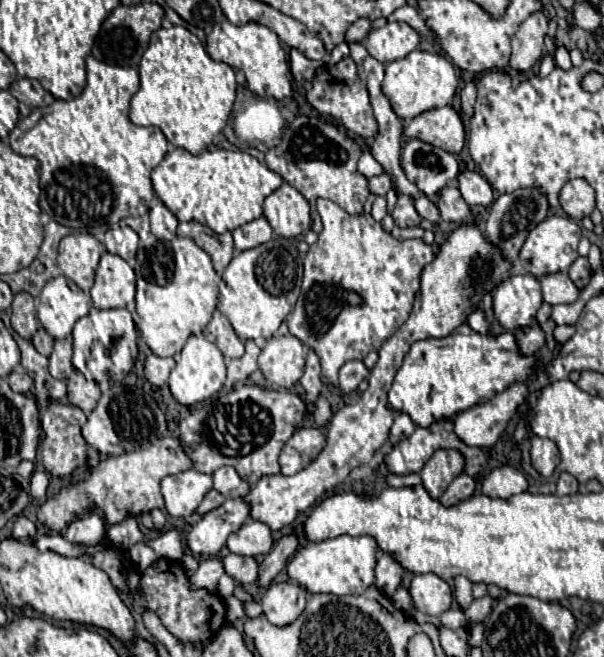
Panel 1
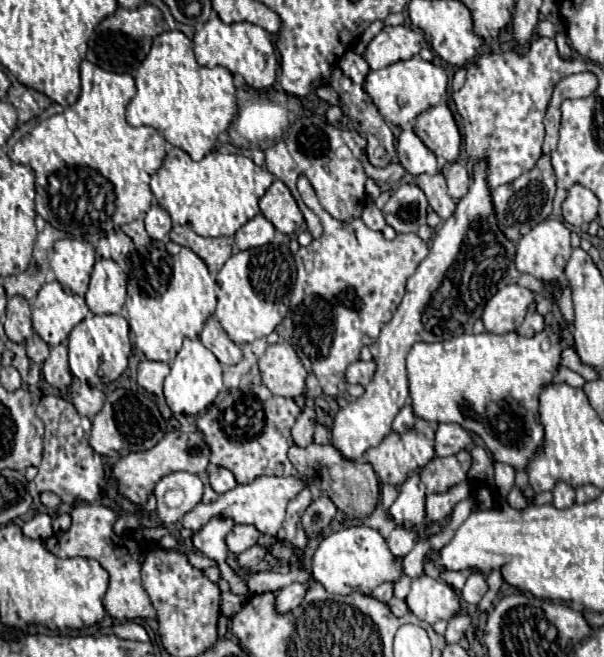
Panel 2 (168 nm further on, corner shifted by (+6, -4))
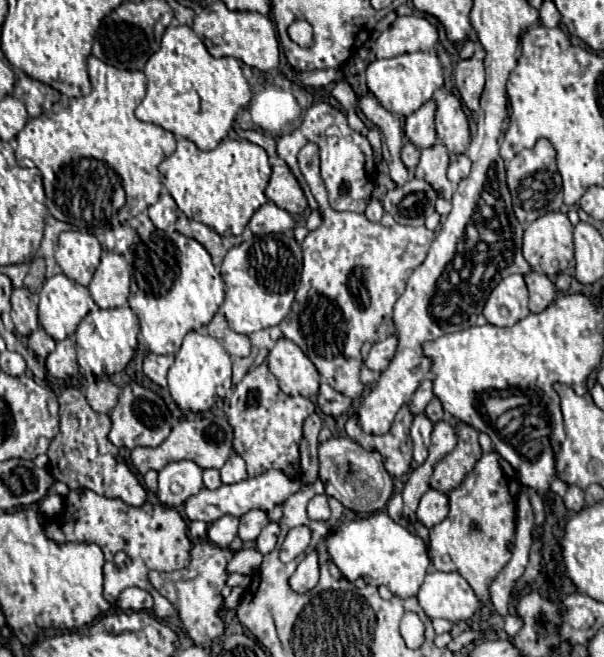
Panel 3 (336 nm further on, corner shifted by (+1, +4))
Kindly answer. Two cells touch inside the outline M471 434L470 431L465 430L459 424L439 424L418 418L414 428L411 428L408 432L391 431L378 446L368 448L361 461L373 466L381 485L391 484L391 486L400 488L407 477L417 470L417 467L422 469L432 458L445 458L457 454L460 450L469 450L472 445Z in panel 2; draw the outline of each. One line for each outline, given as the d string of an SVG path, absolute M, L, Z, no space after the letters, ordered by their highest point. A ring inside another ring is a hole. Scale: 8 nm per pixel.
M418 418L414 428L411 428L408 432L391 431L378 446L368 448L361 461L373 466L381 485L391 484L391 486L400 488L407 477L417 470L417 467L422 469L434 458L434 439L438 424L437 422L428 422L425 419Z
M438 424L434 439L434 457L453 456L460 450L470 449L472 433L459 424Z

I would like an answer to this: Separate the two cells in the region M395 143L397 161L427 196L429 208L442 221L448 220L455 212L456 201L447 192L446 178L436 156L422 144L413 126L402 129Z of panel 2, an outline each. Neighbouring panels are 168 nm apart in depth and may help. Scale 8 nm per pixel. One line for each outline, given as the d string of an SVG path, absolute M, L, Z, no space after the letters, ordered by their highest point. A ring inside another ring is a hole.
M413 126L402 129L395 143L397 161L405 168L407 176L414 178L420 174L434 175L442 170L438 159L422 144Z
M443 170L434 175L417 175L417 177L412 178L412 182L421 188L425 196L427 196L429 208L436 212L442 221L448 220L453 215L456 201L447 192Z

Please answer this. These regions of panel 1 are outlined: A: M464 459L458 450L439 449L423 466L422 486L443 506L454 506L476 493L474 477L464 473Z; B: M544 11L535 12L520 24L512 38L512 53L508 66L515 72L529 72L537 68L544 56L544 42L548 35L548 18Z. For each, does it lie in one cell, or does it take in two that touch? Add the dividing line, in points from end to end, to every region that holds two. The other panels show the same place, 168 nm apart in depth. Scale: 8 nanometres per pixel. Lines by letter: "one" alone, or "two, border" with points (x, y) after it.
A: two, border (464, 473), (461, 473), (442, 492), (439, 498)
B: one

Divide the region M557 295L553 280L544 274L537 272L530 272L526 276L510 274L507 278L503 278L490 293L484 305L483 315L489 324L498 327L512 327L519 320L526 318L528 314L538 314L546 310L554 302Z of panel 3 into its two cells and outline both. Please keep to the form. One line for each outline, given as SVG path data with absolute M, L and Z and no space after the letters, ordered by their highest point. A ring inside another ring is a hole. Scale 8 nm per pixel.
M530 272L524 278L529 290L529 312L533 314L543 312L558 295L553 280L537 272Z
M510 274L503 278L490 293L483 309L487 322L498 327L512 327L528 314L531 314L529 290L521 274Z

